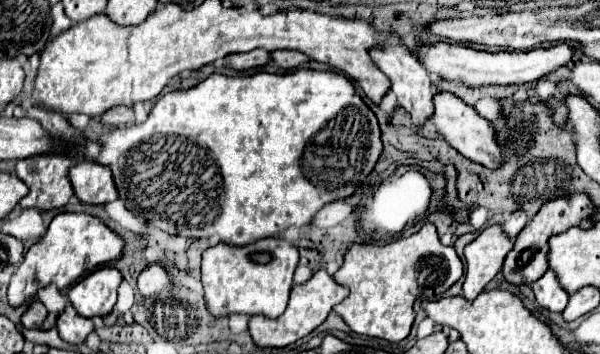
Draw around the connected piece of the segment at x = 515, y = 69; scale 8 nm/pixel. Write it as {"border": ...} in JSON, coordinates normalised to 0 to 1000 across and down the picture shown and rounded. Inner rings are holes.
{"border":[[[722,119],[722,124],[698,124],[695,136],[698,169],[715,203],[732,209],[738,226],[755,226],[755,232],[772,232],[778,243],[815,243],[815,237],[875,237],[888,232],[932,186],[942,186],[955,153],[958,136],[948,124],[922,124],[918,136],[888,136],[882,147],[802,147],[788,141],[785,130],[775,124],[748,124],[748,119]]]}

